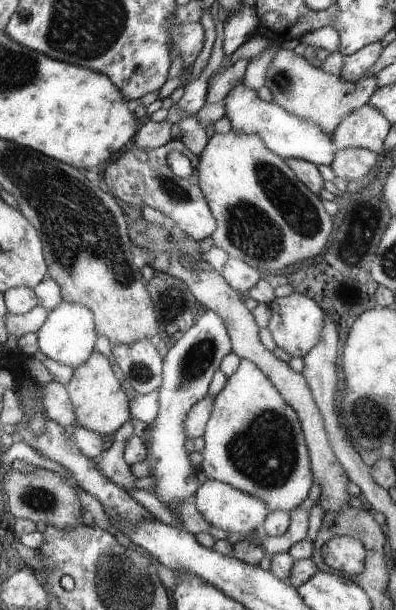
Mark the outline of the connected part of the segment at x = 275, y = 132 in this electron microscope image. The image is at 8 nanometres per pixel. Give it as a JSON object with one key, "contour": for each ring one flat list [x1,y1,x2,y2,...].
{"contour":[[241,84,231,90,223,100,226,106,226,115,231,121,232,131,238,134,257,133,266,143,266,147,285,161,291,158,306,160,318,165,331,166,334,163,337,145,333,137,318,124,310,123,309,120,295,116,279,104,266,102,258,97,258,91,248,89]]}

